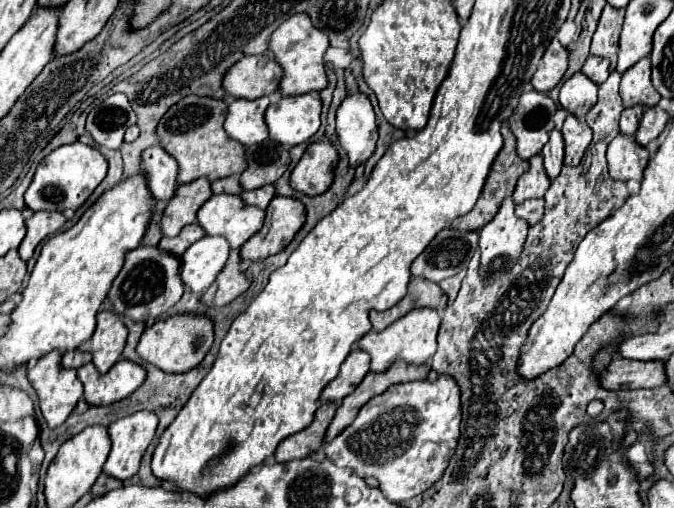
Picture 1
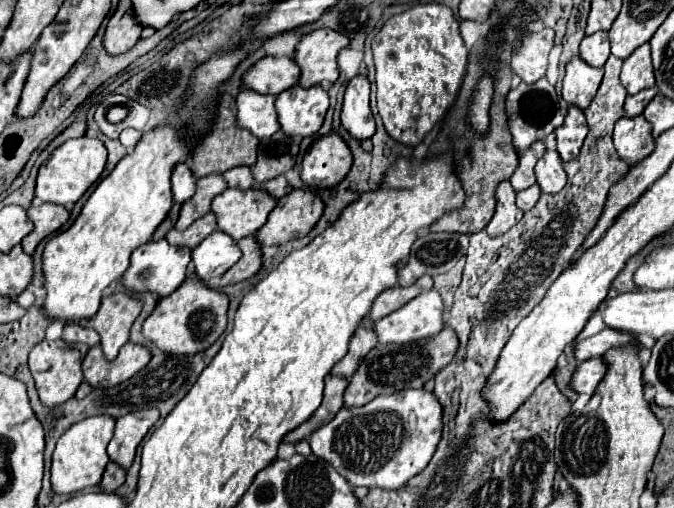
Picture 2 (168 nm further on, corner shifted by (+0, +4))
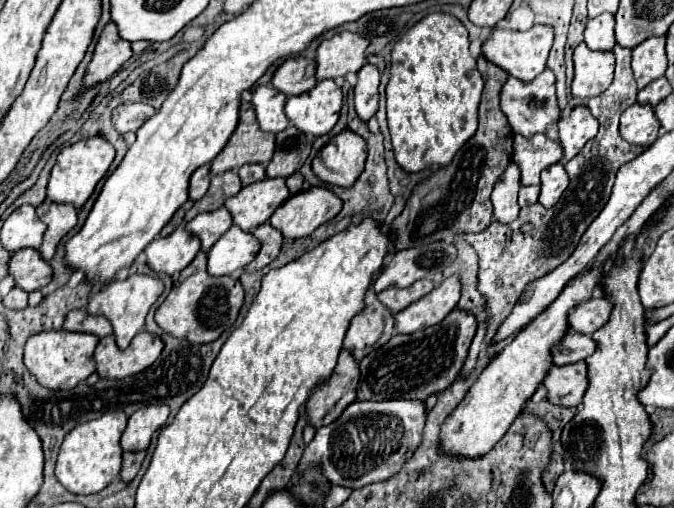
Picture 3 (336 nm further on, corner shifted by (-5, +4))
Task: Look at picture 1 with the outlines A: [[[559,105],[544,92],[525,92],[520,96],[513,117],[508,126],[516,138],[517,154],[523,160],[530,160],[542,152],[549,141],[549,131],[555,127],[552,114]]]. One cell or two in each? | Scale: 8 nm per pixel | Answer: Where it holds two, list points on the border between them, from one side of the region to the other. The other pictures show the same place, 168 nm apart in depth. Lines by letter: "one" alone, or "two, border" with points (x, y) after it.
A: one

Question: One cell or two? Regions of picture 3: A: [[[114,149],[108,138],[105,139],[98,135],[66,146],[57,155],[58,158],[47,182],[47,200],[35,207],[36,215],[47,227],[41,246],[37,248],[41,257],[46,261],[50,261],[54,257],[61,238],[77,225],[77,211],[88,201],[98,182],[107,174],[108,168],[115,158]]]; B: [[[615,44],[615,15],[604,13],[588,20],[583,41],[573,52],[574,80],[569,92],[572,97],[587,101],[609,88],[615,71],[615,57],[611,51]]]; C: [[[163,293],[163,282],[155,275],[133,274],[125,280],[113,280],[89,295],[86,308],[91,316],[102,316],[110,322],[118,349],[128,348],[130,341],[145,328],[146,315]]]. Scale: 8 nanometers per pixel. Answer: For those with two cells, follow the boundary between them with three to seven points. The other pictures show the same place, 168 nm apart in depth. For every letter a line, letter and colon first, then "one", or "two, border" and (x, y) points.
A: two, border (47, 200), (70, 203), (77, 210)
B: two, border (582, 41), (591, 49), (611, 51)
C: one

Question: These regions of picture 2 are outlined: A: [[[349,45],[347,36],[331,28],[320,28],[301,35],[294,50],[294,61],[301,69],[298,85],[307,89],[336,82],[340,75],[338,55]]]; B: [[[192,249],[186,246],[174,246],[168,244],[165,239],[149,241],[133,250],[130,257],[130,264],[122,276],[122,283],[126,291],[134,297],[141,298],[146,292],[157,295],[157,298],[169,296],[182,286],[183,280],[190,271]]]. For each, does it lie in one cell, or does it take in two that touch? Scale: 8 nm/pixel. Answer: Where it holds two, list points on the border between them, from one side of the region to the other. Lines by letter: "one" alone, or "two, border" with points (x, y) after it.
A: one
B: one

